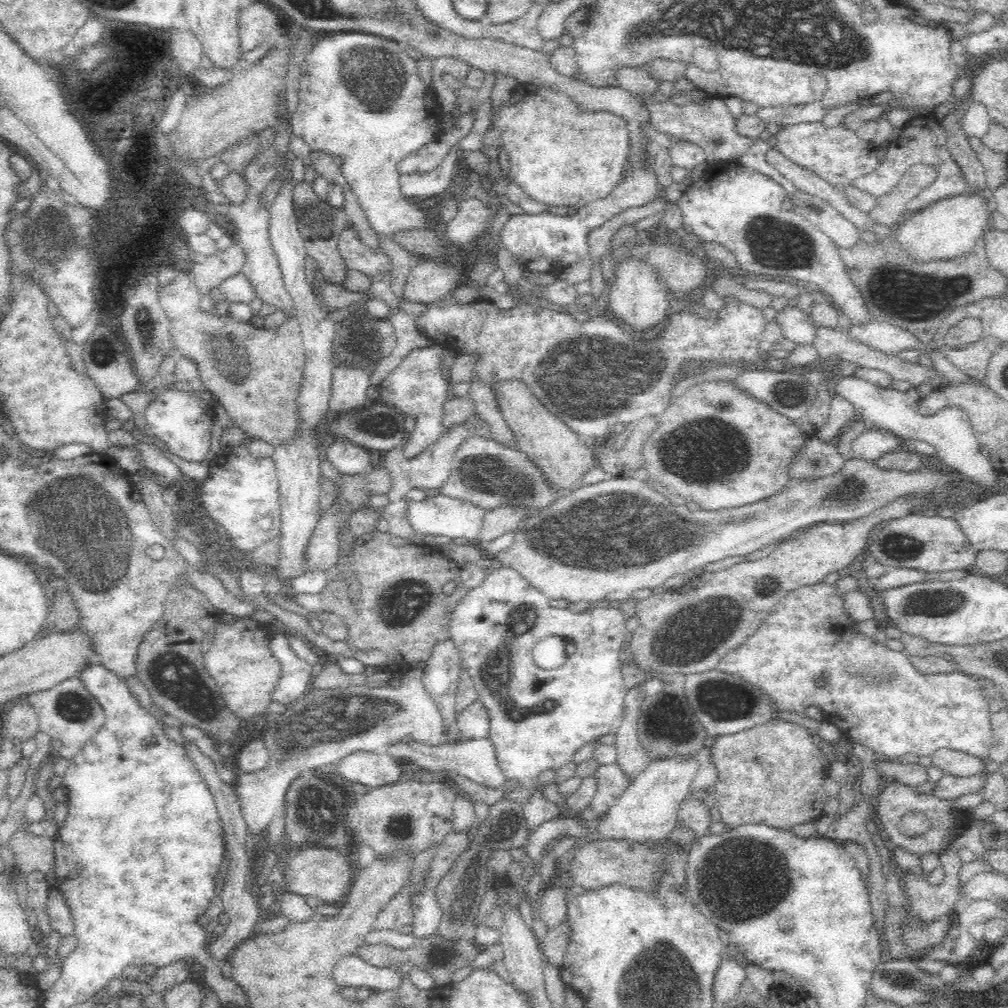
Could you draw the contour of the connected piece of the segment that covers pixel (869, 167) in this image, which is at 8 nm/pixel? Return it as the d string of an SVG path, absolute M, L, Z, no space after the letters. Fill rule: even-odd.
M822 122L786 126L782 132L776 134L774 148L782 152L788 160L796 162L798 166L816 172L820 178L824 178L828 184L836 188L852 184L860 176L870 176L880 166L878 152L876 152L878 148L872 142L860 138L856 130L846 128L844 124L834 128L826 128Z

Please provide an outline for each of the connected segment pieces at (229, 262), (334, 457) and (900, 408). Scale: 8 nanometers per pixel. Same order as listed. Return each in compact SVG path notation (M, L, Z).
M234 238L234 244L228 250L216 252L214 256L208 256L202 262L188 266L188 276L200 296L200 302L202 302L202 298L210 298L212 288L220 286L224 280L228 280L232 276L238 276L242 272L244 264L246 264L244 248Z
M334 438L332 444L326 448L326 460L340 472L340 474L358 474L368 470L374 464L380 464L380 456L362 448L354 446L348 440Z
M856 376L852 378L838 378L838 382L834 384L834 394L844 396L848 402L854 404L858 420L864 424L868 424L868 428L876 428L888 434L894 434L896 438L900 438L902 442L906 440L918 440L918 442L926 442L930 448L934 448L938 452L938 460L942 464L946 464L948 470L952 472L962 472L964 478L968 478L970 482L980 484L984 490L992 492L992 496L996 494L996 484L998 484L998 470L992 466L992 462L980 452L980 446L972 434L970 422L968 422L968 414L962 412L960 408L942 408L940 412L936 412L934 416L922 416L918 412L918 394L916 388L908 390L908 392L900 392L900 390L886 390L880 386L874 386L866 380L860 380Z

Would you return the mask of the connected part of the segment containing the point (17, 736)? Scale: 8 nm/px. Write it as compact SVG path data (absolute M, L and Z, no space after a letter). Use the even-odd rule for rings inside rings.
M16 700L10 706L6 706L4 724L8 726L8 736L28 748L32 746L34 736L40 732L38 712L26 700Z

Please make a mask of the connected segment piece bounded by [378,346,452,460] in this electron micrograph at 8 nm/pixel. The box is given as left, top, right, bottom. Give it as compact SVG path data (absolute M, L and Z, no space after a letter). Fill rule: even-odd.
M444 346L412 350L402 360L402 364L382 382L382 386L378 386L380 396L386 400L386 404L392 404L396 410L406 412L406 416L416 418L416 428L412 430L408 442L402 448L402 456L406 460L412 460L418 454L422 454L428 446L434 446L434 442L444 434L442 424L440 424L442 408L448 402L448 398L452 398L450 384L446 382L444 370L442 370L442 362L446 360L448 354L450 354L450 350Z

